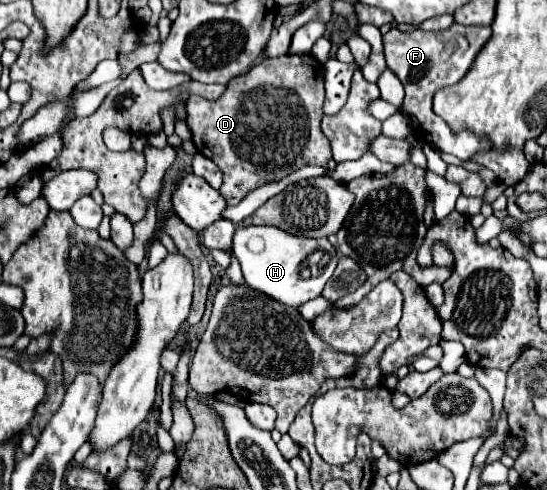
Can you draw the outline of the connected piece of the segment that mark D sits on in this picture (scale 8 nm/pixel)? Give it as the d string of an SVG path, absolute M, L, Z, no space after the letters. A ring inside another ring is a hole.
M283 55L275 59L263 57L247 73L235 77L217 101L207 101L199 95L189 97L185 111L193 143L201 155L213 159L223 171L223 185L219 193L227 205L239 205L249 191L265 183L279 181L303 165L327 165L331 159L331 143L321 131L323 103L323 67L311 55Z

